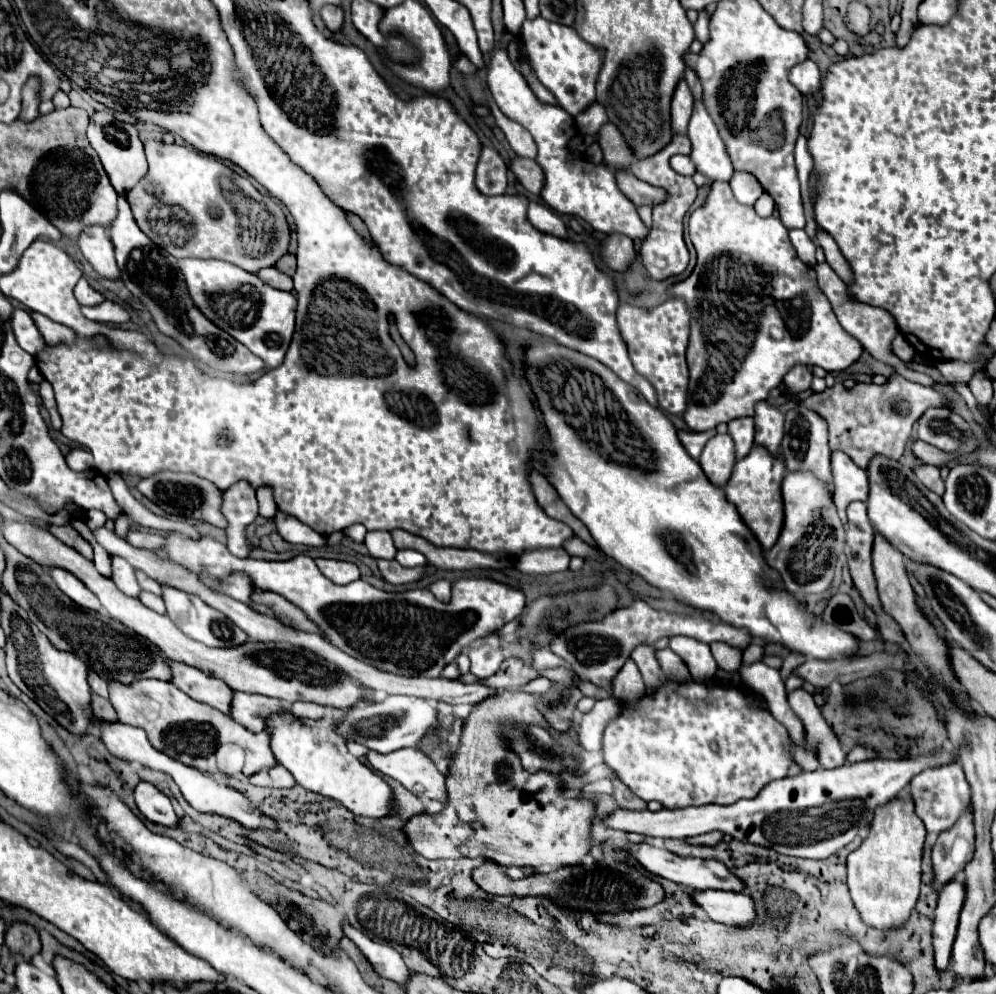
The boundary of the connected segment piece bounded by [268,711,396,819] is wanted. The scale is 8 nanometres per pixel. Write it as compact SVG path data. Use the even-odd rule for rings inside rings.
M290 711L278 717L270 717L268 729L272 733L274 757L294 775L298 785L342 803L352 815L372 819L396 815L396 799L390 785L348 751L342 737L330 729L330 721L334 721L334 717L324 717L320 721L294 721Z

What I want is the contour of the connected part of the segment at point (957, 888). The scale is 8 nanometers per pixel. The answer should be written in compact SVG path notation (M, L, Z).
M950 881L940 889L938 907L932 927L932 945L934 945L934 967L938 971L946 971L950 965L952 941L956 939L958 917L962 911L962 901L966 897L964 883Z

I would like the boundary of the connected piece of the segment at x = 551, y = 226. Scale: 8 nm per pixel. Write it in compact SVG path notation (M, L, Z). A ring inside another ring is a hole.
M530 203L528 209L526 209L526 215L528 215L530 223L532 223L536 229L540 229L540 231L544 231L544 233L552 233L552 235L556 235L556 237L560 237L560 239L566 239L566 227L564 227L564 223L562 223L560 217L558 217L554 211L550 211L548 207L538 205L538 203Z

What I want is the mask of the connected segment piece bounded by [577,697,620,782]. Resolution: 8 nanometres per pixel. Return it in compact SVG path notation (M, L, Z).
M608 697L608 699L600 699L600 701L596 701L596 705L594 705L594 709L592 711L588 711L588 713L582 713L582 715L578 715L578 743L582 749L583 756L583 767L584 773L589 777L589 782L602 779L607 777L614 777L614 772L607 767L607 765L603 761L602 755L602 733L604 733L604 729L606 729L606 725L608 725L608 721L610 719L614 719L614 717L618 717L618 713L620 713L620 701L616 701L614 697Z

